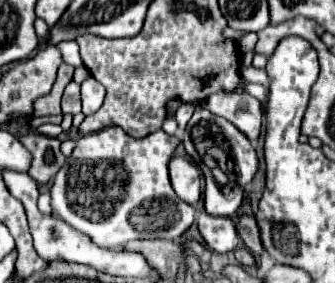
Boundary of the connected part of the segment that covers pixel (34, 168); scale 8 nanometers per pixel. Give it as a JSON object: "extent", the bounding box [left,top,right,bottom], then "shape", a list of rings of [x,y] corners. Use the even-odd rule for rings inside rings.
{"extent":[18,133,66,183],"shape":[[[28,133],[28,135],[20,135],[18,141],[32,155],[28,175],[38,183],[48,183],[66,161],[66,157],[60,153],[60,139],[56,137]]]}

